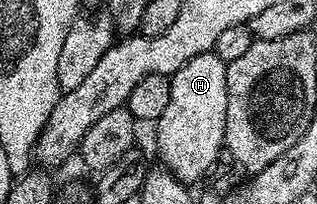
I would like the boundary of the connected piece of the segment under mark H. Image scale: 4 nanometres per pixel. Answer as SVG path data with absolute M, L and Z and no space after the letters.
M211 50L186 61L182 69L172 72L170 76L170 101L166 105L166 110L162 112L162 117L154 124L156 151L160 154L159 162L185 185L193 185L192 183L198 182L203 175L207 176L212 170L218 151L224 147L227 72L228 64L217 57L215 50Z

